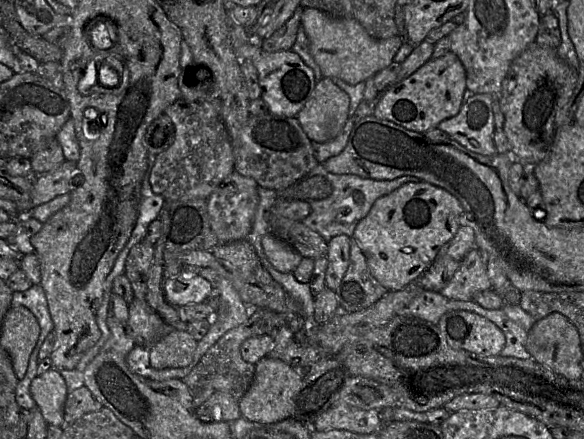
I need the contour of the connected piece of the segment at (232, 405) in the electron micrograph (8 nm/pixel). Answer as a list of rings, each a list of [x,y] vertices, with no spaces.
[[[214,392],[195,408],[196,417],[205,423],[224,421],[231,423],[241,417],[238,400],[226,392]]]

